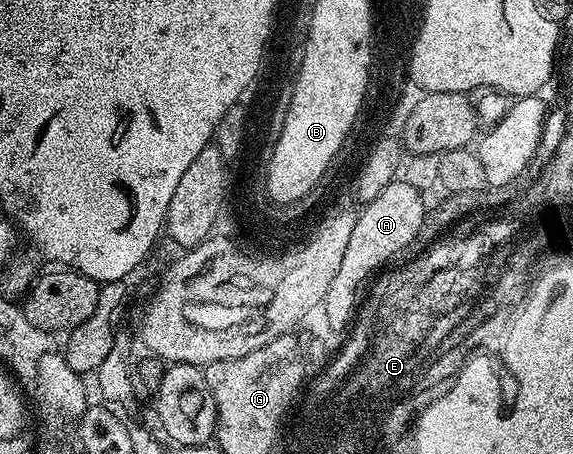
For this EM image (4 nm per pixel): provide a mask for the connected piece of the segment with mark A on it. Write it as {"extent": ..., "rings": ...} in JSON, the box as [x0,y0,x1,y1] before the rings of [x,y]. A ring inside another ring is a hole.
{"extent":[327,179,425,328],"rings":[[[397,179],[382,187],[382,192],[374,195],[374,199],[367,201],[357,212],[354,231],[350,231],[350,243],[342,254],[342,264],[338,266],[336,281],[333,281],[332,292],[328,298],[327,306],[332,325],[337,328],[342,325],[351,326],[358,309],[358,298],[369,278],[377,271],[383,270],[393,259],[399,258],[403,249],[413,248],[419,228],[424,222],[424,197],[425,194],[421,190],[410,187],[410,183],[402,179]]]}

